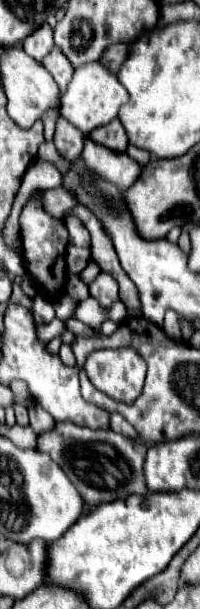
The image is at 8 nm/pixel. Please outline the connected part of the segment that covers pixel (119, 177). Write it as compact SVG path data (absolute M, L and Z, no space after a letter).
M85 138L85 148L81 154L81 160L101 178L113 182L119 190L127 190L139 176L141 166L133 162L127 154L115 154L103 146L97 146L95 142Z

